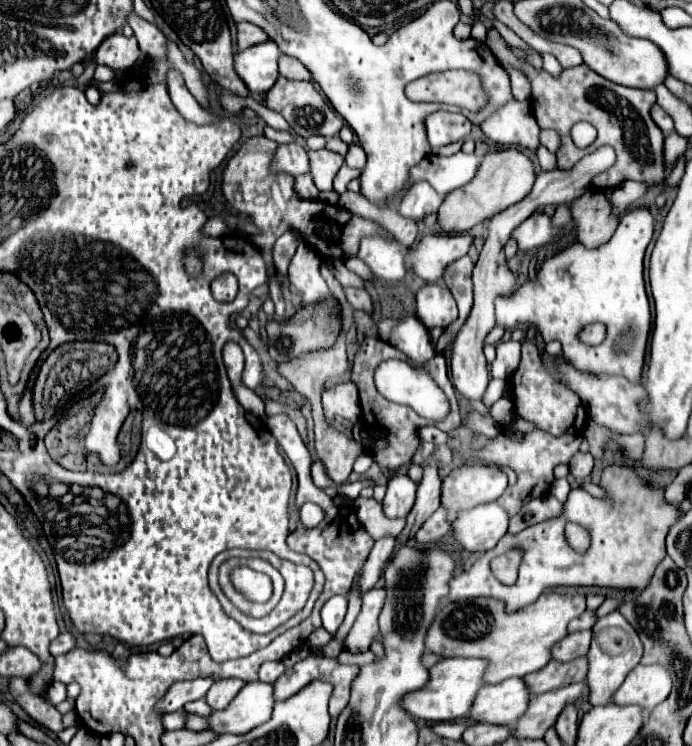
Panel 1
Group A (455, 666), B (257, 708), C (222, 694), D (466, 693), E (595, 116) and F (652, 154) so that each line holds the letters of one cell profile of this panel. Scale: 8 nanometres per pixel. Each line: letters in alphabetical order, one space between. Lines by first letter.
A D
B
C
E F

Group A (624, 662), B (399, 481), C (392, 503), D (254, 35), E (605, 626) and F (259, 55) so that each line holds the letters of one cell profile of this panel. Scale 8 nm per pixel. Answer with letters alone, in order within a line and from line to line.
A E
B C
D
F

